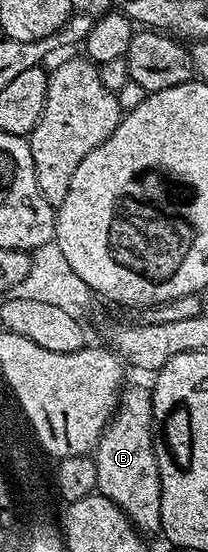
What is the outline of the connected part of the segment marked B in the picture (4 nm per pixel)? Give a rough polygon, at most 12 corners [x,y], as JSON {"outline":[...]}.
{"outline":[[122,389],[95,447],[96,493],[161,528],[153,396]]}

